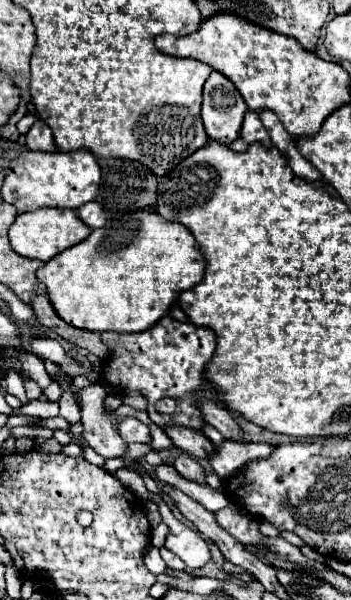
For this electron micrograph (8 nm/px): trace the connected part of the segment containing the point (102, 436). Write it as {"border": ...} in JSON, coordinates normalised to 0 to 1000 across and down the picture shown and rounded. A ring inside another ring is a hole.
{"border":[[[123,598],[123,605],[128,605],[128,615],[134,615],[134,622],[145,625],[145,632],[157,635],[157,638],[168,638],[174,645],[197,645],[202,648],[202,655],[231,668],[231,705],[236,705],[236,728],[248,732],[248,738],[288,758],[288,762],[299,762],[299,765],[316,765],[316,762],[345,762],[350,755],[356,755],[356,748],[362,748],[362,738],[345,732],[345,725],[333,722],[333,702],[345,702],[345,698],[356,698],[356,695],[385,695],[385,698],[407,698],[407,705],[419,705],[419,708],[430,708],[430,698],[425,698],[425,692],[419,692],[419,685],[390,685],[390,682],[379,682],[379,678],[368,678],[368,675],[345,675],[339,682],[328,682],[328,685],[305,685],[299,678],[293,678],[293,665],[299,665],[299,648],[214,648],[214,642],[208,642],[208,635],[202,635],[202,628],[197,625],[185,625],[185,622],[174,622],[174,615],[168,615],[168,608],[162,605],[151,605],[151,602],[140,602],[140,598]]]}

